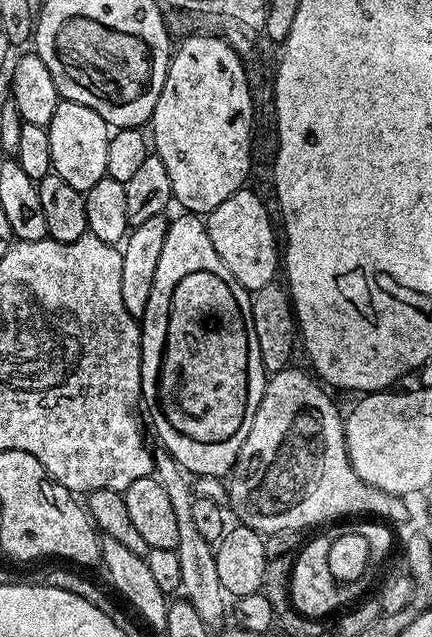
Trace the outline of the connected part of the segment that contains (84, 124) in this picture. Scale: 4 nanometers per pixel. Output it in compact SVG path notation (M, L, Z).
M62 101L54 109L54 117L46 129L50 141L52 171L74 189L87 193L98 181L107 176L106 149L110 138L108 122L86 105Z

